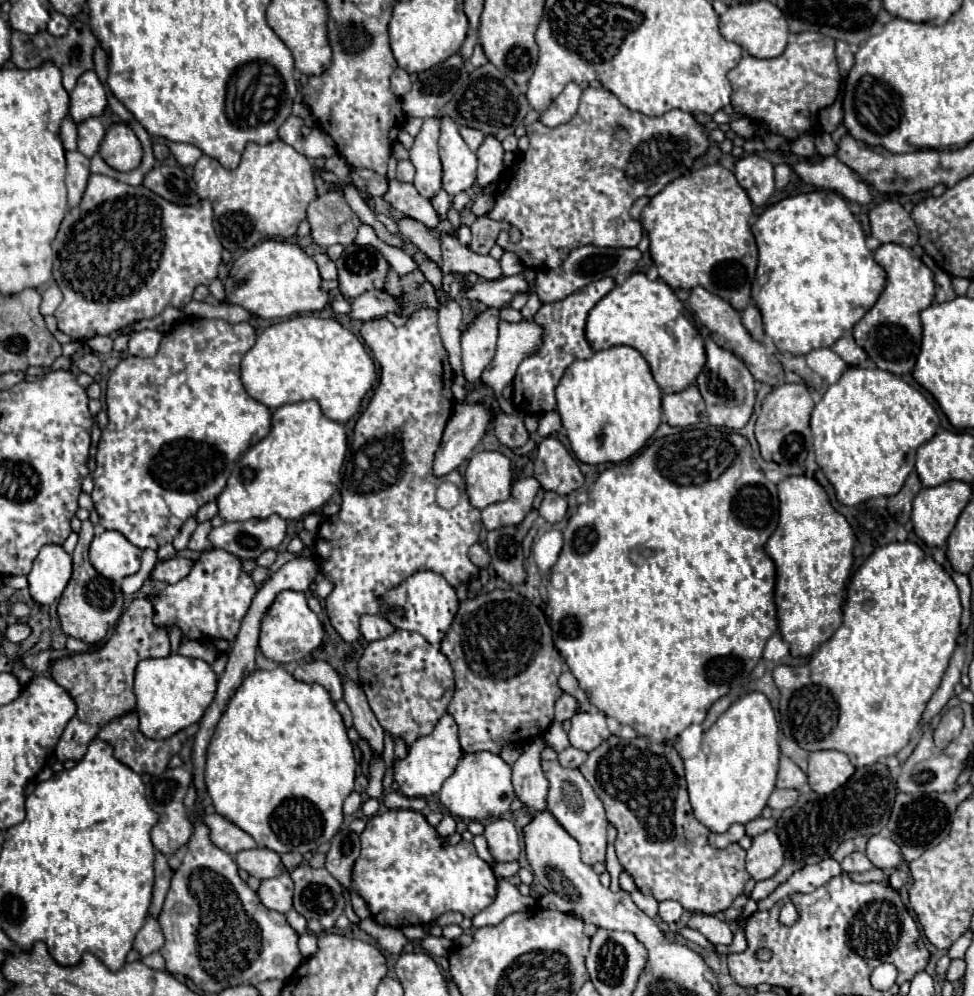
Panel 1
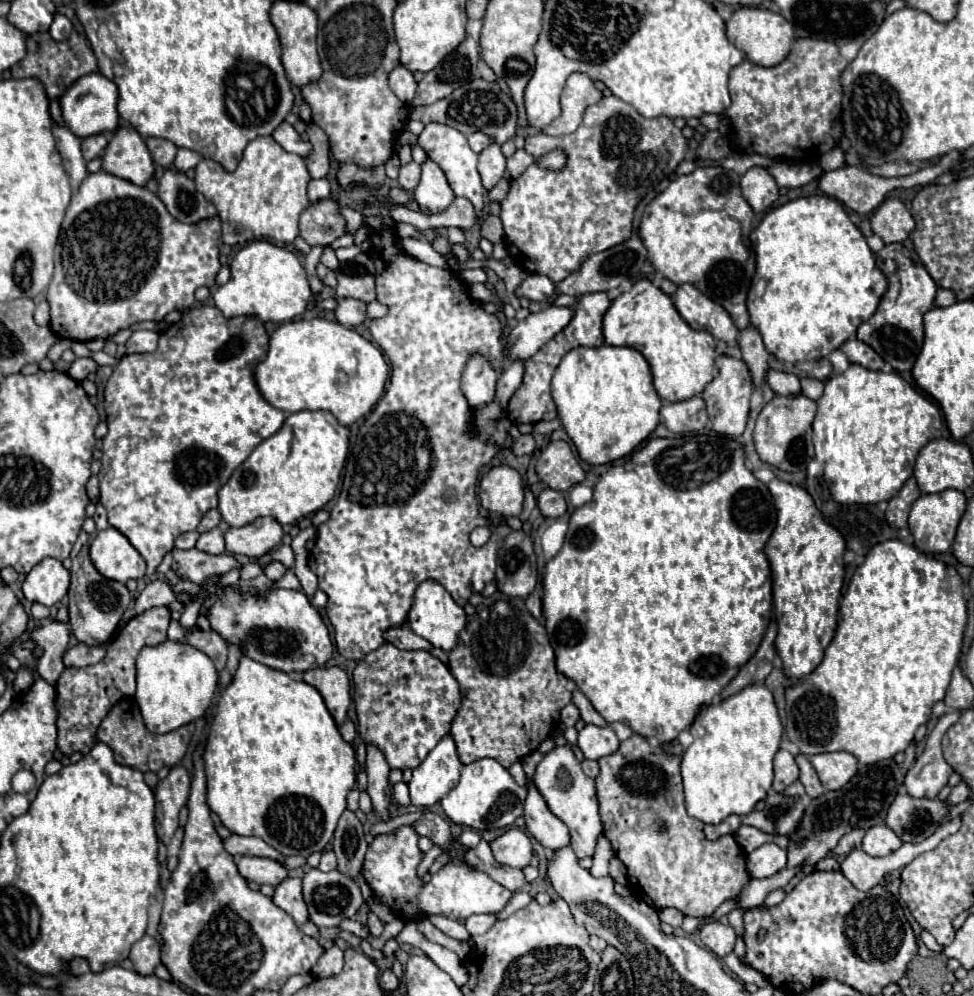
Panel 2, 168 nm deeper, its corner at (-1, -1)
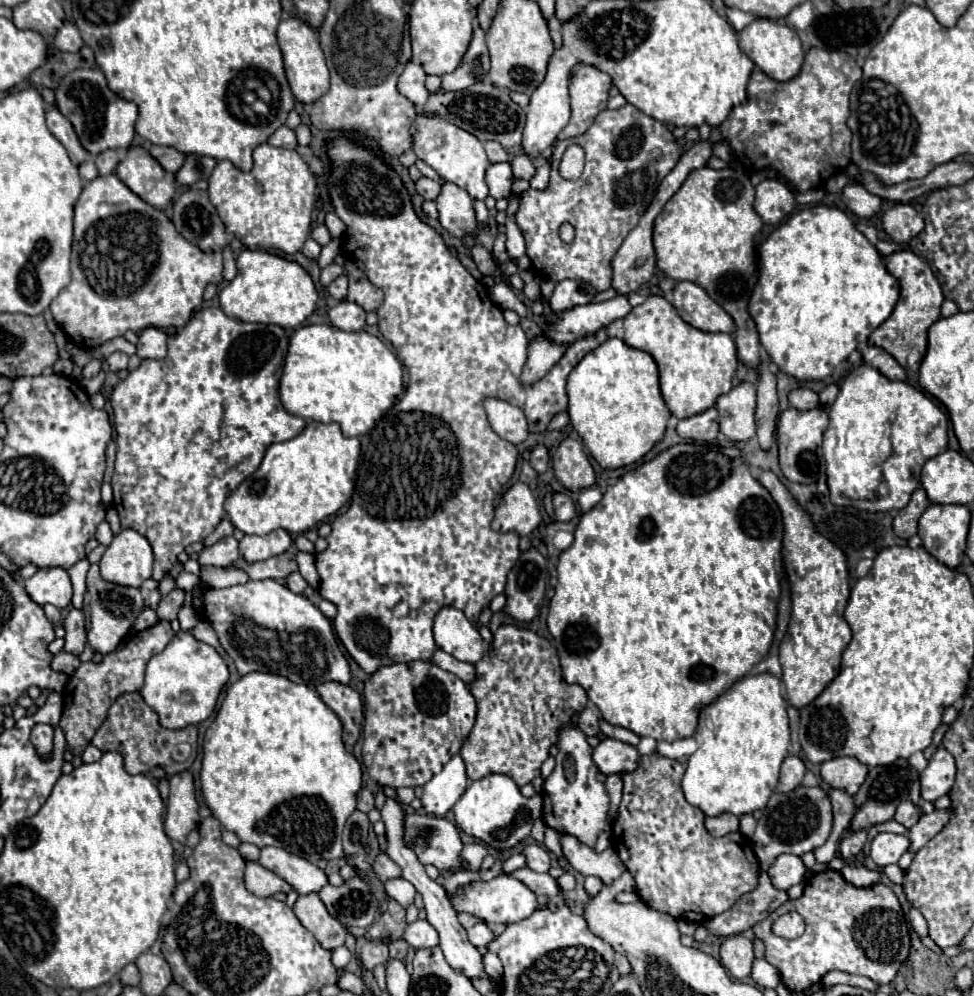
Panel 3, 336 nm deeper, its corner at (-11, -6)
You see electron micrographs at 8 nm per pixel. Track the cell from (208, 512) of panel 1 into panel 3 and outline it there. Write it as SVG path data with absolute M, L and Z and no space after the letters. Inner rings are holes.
M225 517L221 523L219 523L219 527L203 541L203 547L211 547L211 545L215 545L217 541L221 541L223 537L229 537L229 535L233 535L233 523L229 521L229 517Z

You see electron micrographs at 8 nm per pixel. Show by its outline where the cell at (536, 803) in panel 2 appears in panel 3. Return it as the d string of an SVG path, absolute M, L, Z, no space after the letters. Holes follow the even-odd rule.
M563 835L561 845L563 855L567 857L573 869L577 869L583 875L593 875L601 879L603 885L611 885L625 871L625 865L611 847L603 853L597 853L595 849L585 847L585 843L573 839L573 835Z

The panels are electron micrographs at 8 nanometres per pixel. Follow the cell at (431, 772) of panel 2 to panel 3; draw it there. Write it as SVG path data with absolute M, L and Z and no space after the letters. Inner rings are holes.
M453 755L453 759L443 767L443 771L423 785L421 801L425 811L429 815L443 817L459 801L467 785L469 777L465 773L465 763L459 755Z

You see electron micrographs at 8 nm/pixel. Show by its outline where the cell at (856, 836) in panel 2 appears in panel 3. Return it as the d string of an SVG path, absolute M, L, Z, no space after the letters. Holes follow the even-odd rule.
M859 829L859 831L847 831L841 839L841 855L843 859L851 859L855 855L859 855L863 851L863 845L867 841L867 831L865 829Z

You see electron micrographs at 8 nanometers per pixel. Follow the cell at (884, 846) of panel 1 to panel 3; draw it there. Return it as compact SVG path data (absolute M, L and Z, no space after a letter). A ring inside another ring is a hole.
M879 833L871 841L871 851L869 857L875 861L875 865L885 867L889 863L897 863L901 855L907 851L909 839L905 835L895 835L895 833Z

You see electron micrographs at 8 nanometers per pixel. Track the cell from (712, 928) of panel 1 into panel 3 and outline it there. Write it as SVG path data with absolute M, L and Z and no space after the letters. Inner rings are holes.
M733 935L721 945L721 963L735 977L745 979L751 975L753 965L753 941L743 935Z

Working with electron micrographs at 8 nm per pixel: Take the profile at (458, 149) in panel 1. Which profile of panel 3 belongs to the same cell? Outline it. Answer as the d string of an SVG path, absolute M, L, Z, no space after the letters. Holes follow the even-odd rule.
M417 113L415 121L413 121L411 135L413 135L415 155L423 163L433 167L445 181L451 181L451 183L459 185L473 199L485 199L489 195L487 183L485 183L485 171L489 167L489 159L485 155L483 143L475 135L469 135L467 131L463 131L461 127L449 123L447 119L443 119L437 113L435 115Z

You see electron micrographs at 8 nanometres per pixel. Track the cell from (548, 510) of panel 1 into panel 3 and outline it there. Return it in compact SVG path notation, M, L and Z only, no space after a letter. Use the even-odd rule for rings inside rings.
M555 493L553 495L553 507L555 507L555 519L557 521L571 521L577 515L575 503L567 493Z

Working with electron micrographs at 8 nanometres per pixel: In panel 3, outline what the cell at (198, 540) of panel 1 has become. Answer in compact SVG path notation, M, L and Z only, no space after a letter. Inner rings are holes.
M225 537L223 541L215 543L213 547L207 547L199 553L197 561L199 565L215 565L215 567L227 567L227 565L233 565L241 553L239 553L239 547L237 547L237 539L235 537Z

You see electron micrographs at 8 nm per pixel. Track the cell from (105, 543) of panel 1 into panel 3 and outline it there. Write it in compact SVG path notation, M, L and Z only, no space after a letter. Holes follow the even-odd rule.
M123 529L103 553L99 567L105 581L141 587L141 583L151 577L153 569L151 545L135 529Z

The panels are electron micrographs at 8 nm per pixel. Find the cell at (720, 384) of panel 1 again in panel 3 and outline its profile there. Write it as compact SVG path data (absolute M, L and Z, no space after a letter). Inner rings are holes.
M737 383L729 393L717 399L721 433L729 441L749 441L755 437L755 385Z

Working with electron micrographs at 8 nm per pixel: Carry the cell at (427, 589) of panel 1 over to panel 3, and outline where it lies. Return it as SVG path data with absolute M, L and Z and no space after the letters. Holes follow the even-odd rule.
M443 607L437 613L433 633L437 647L459 661L477 663L485 655L483 639L477 627L455 607Z

